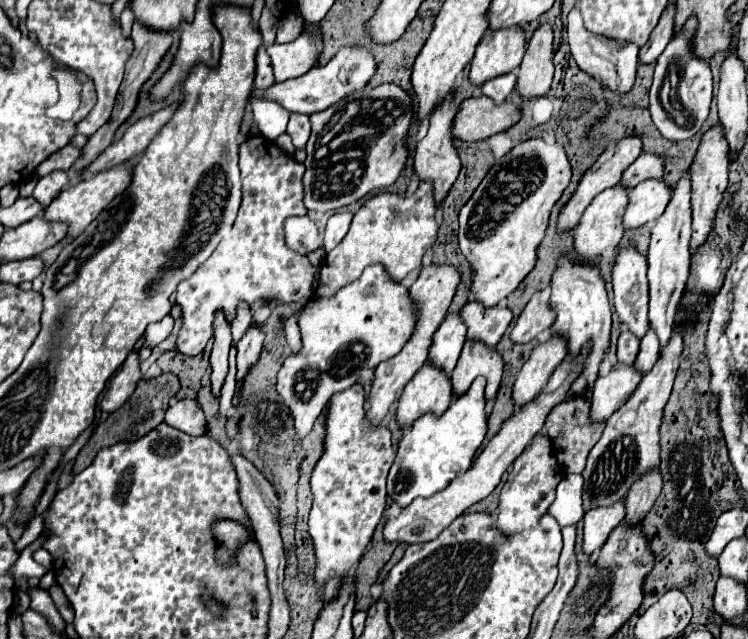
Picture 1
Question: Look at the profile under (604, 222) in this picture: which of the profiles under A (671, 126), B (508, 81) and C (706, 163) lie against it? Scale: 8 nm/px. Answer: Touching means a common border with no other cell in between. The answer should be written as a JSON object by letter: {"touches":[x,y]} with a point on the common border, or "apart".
{"A":"apart","B":"apart","C":"apart"}

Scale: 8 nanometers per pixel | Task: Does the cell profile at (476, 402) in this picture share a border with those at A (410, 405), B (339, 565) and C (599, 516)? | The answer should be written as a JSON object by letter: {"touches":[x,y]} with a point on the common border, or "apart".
{"A":{"touches":[432,412]},"B":{"touches":[389,470]},"C":"apart"}

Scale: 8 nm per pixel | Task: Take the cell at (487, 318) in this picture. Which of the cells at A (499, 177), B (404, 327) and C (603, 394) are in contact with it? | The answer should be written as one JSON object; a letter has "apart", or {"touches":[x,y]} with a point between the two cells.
{"A":{"touches":[482,302]},"B":"apart","C":"apart"}

